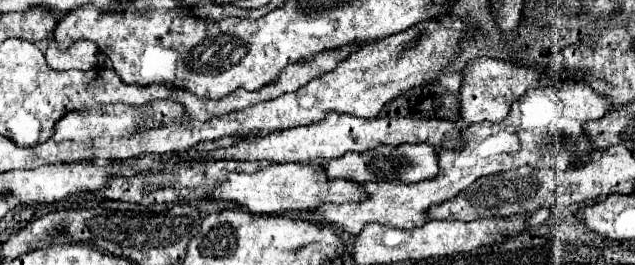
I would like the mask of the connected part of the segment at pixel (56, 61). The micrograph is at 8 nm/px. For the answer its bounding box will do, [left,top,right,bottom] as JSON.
[46,41,98,71]

